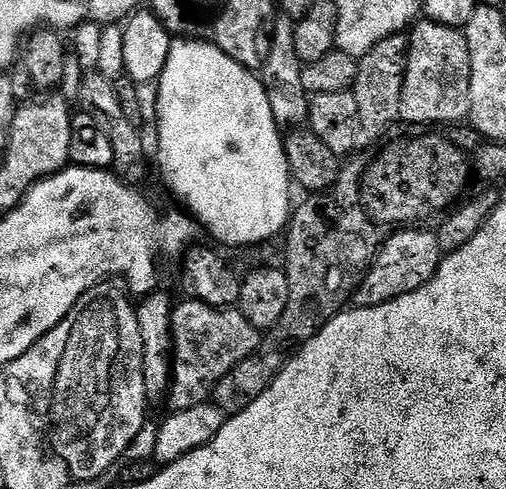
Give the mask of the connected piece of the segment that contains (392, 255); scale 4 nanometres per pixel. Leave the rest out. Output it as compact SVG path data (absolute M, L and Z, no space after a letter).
M415 227L406 228L401 231L395 232L394 235L392 235L388 241L383 244L383 246L380 248L380 253L376 255L376 260L374 263L372 263L372 269L367 272L364 276L364 281L361 282L358 287L356 287L355 293L354 293L354 304L355 307L358 308L369 308L370 306L382 306L386 302L390 302L391 300L396 300L401 296L402 294L410 294L414 290L418 290L428 279L436 273L438 270L438 266L440 265L441 259L442 259L442 253L440 251L440 247L438 246L438 238L436 237L435 231L429 230L429 232L420 232L424 230L417 230Z

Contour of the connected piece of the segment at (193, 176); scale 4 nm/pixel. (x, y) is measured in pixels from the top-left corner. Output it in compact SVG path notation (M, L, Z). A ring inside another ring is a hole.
M176 38L172 41L170 58L166 58L166 66L162 70L158 81L158 106L154 121L156 136L160 141L156 144L156 160L160 163L160 176L164 184L181 200L183 207L194 217L197 225L202 226L216 239L221 240L230 247L248 248L251 244L262 244L272 240L276 235L283 233L288 227L289 219L294 211L292 188L294 181L292 171L288 168L288 159L284 149L284 136L282 129L274 118L274 110L270 110L270 98L264 89L263 79L253 69L244 68L230 54L218 50L216 44L207 44L204 40L195 38Z

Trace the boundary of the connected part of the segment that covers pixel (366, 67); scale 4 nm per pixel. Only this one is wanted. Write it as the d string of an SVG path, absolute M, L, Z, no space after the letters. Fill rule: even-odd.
M404 34L382 38L378 46L374 46L366 55L359 57L356 81L353 82L350 91L354 94L354 98L358 98L361 149L372 147L391 129L388 127L392 123L400 120L402 86L408 65L408 41L409 37Z

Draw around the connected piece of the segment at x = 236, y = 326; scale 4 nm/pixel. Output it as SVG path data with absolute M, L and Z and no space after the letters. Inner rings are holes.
M184 298L172 309L172 383L166 404L172 412L209 403L218 382L238 362L256 353L262 332L235 307L211 308L200 300Z

